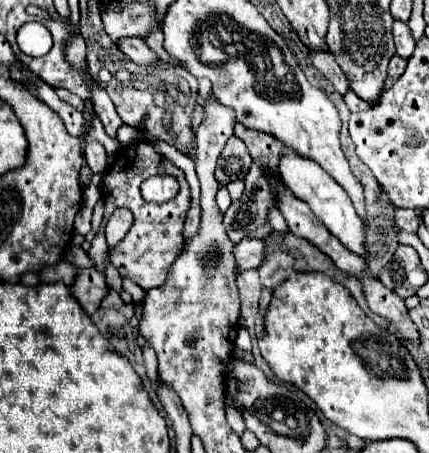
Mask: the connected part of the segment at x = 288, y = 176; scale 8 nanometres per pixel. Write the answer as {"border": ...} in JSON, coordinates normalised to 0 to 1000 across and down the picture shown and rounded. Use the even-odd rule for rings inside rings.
{"border":[[[660,325],[660,351],[655,351],[655,364],[650,364],[650,377],[660,386],[660,400],[664,408],[688,426],[688,435],[697,435],[702,444],[711,444],[730,475],[739,483],[753,488],[753,497],[828,563],[855,572],[860,558],[855,558],[855,545],[851,545],[851,501],[846,501],[846,488],[841,479],[832,475],[814,430],[795,417],[795,408],[762,382],[753,377],[739,360],[720,355],[720,351],[706,351],[697,347],[678,325]]]}

